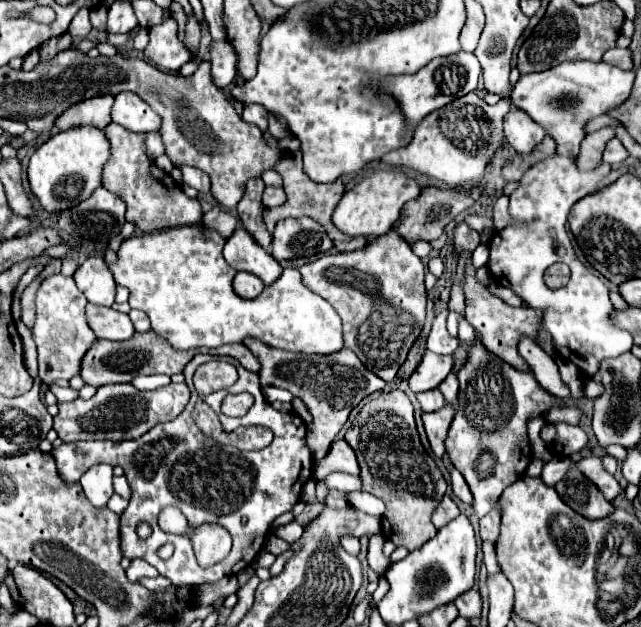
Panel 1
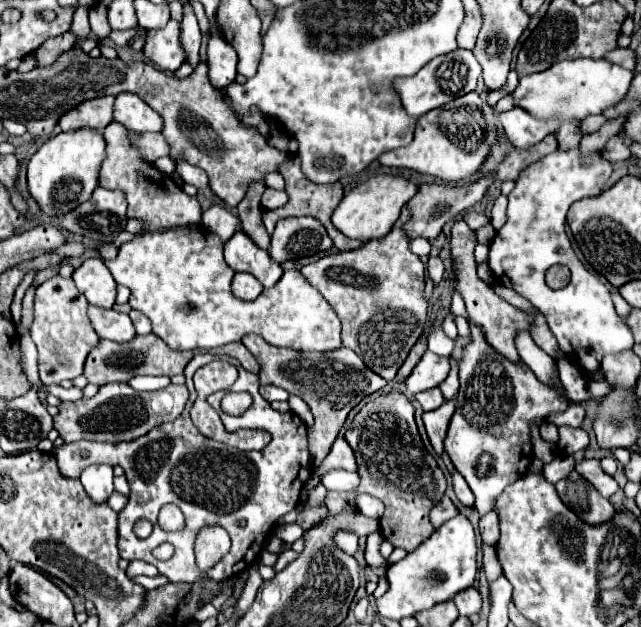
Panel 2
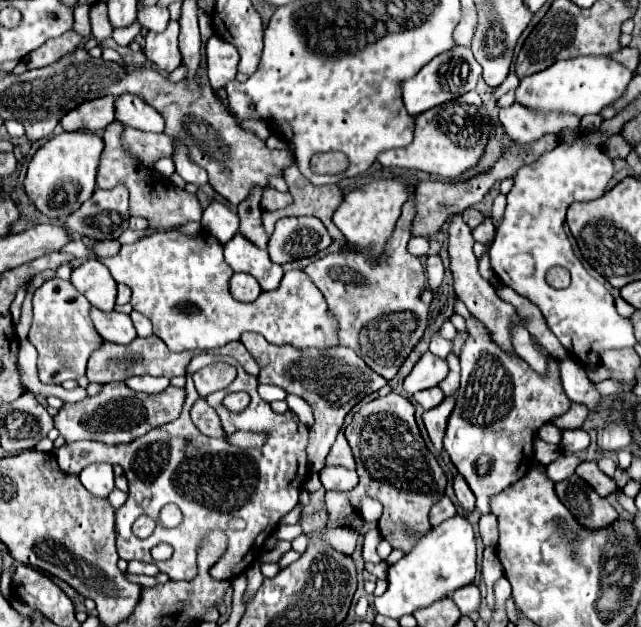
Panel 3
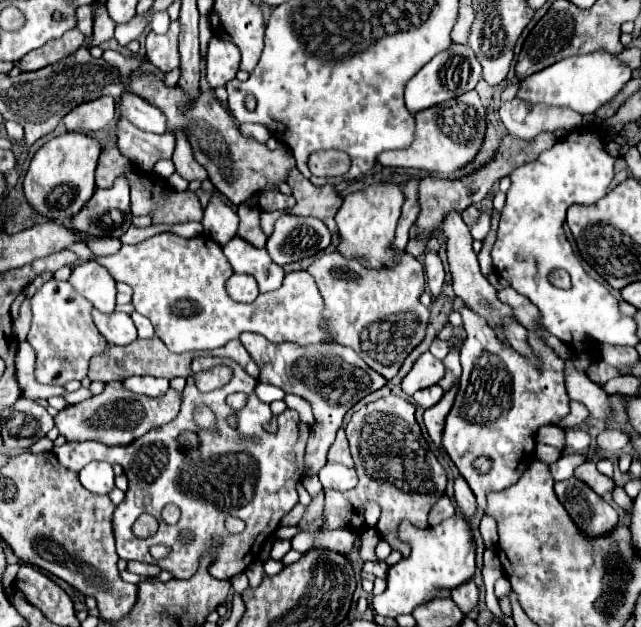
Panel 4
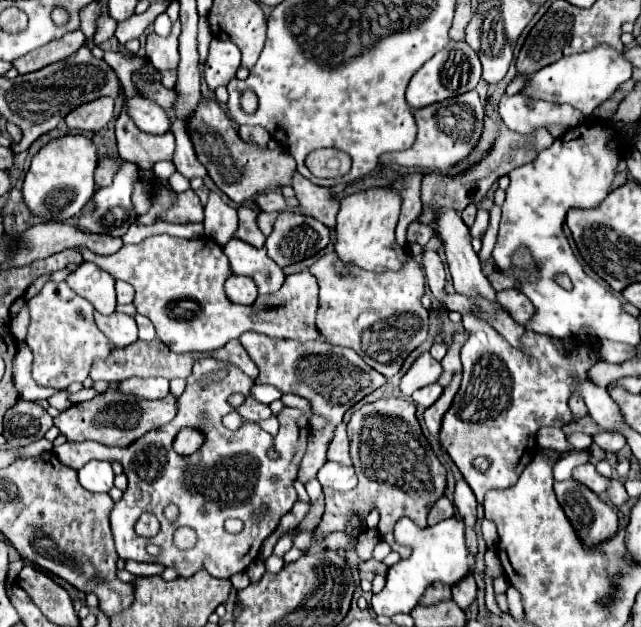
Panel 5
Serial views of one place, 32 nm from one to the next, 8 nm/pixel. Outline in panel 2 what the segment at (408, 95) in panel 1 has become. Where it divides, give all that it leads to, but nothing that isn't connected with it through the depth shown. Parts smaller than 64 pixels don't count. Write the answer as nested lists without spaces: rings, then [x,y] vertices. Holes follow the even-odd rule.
[[[458,48],[456,52],[436,56],[418,74],[414,74],[410,78],[400,78],[400,80],[396,80],[394,86],[402,98],[406,112],[414,120],[418,120],[424,112],[438,108],[438,106],[442,106],[442,104],[446,104],[446,102],[450,102],[450,100],[466,94],[466,92],[476,90],[476,82],[478,82],[480,74],[482,74],[482,68],[480,68],[478,60],[474,58],[474,54],[470,50]]]

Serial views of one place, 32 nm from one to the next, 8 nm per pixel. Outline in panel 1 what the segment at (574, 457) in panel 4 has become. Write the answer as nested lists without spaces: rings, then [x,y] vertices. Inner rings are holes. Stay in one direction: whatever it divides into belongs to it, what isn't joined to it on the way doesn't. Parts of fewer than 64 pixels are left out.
[[[568,456],[564,458],[552,458],[550,462],[544,464],[544,470],[542,470],[542,480],[548,484],[548,486],[554,486],[558,480],[562,480],[570,468],[572,460]]]

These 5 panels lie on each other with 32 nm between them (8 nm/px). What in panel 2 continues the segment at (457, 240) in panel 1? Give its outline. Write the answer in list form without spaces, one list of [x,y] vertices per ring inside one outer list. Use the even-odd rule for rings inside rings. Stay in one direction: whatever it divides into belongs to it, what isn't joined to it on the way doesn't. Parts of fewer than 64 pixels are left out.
[[[456,220],[452,230],[450,230],[450,252],[452,252],[452,268],[454,268],[454,274],[456,274],[456,290],[460,292],[460,296],[466,302],[468,318],[484,330],[488,344],[492,344],[508,360],[512,360],[512,362],[520,360],[520,356],[514,348],[514,338],[516,338],[518,330],[530,330],[532,314],[520,312],[518,308],[510,306],[508,302],[504,302],[500,296],[494,294],[490,284],[486,284],[484,280],[478,278],[476,260],[474,260],[474,246],[476,246],[474,230],[470,230],[464,220]]]

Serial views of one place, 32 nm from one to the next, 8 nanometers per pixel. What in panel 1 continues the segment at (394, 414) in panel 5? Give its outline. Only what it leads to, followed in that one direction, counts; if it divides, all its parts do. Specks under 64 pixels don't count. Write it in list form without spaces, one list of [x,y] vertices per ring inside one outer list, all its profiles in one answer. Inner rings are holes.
[[[392,390],[370,400],[346,430],[346,442],[356,452],[360,464],[362,492],[370,492],[386,504],[386,512],[382,516],[384,538],[396,546],[412,550],[420,548],[436,534],[430,514],[446,492],[446,480],[434,458],[424,450],[416,422],[394,420],[394,412],[398,412],[398,416],[414,416],[412,402],[402,390]],[[328,492],[326,504],[330,508],[348,508],[350,506],[350,502],[346,500],[346,494],[338,494],[338,492]]]

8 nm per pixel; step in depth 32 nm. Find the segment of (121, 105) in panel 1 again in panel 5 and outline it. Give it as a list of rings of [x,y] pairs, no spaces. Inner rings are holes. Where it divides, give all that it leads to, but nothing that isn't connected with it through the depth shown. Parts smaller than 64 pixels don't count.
[[[144,96],[128,98],[128,114],[146,134],[164,134],[170,130],[170,118],[162,106]]]

